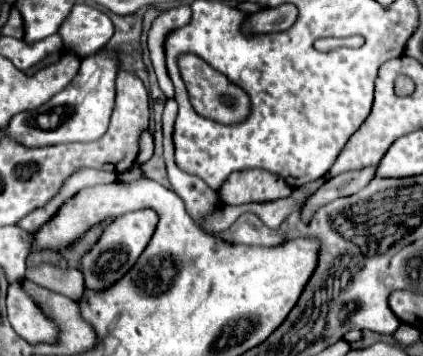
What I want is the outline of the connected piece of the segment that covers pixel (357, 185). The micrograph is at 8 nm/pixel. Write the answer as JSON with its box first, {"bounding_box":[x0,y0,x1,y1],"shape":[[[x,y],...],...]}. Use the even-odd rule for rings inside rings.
{"bounding_box":[301,167,375,223],"shape":[[[365,167],[365,169],[359,169],[359,171],[347,171],[347,173],[341,173],[337,177],[331,177],[327,179],[309,199],[307,203],[303,205],[301,209],[301,219],[305,223],[309,223],[315,215],[315,211],[321,207],[321,205],[327,205],[339,197],[347,197],[347,195],[353,195],[357,193],[359,189],[363,189],[371,179],[375,177],[375,167]]]}

